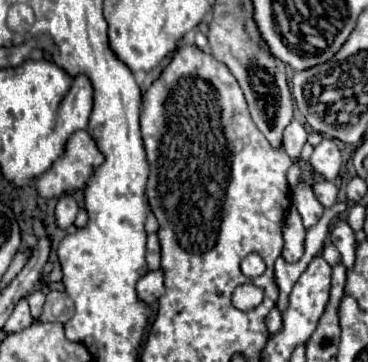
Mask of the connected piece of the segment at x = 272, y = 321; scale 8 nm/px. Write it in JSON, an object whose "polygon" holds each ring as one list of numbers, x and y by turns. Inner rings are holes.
{"polygon":[[273,306,271,308,271,312,267,314,267,318,265,318,265,324,267,324,267,328,269,328,269,332,273,334,273,332,277,332,279,328,281,328,281,312,279,312,279,308,277,306]]}

